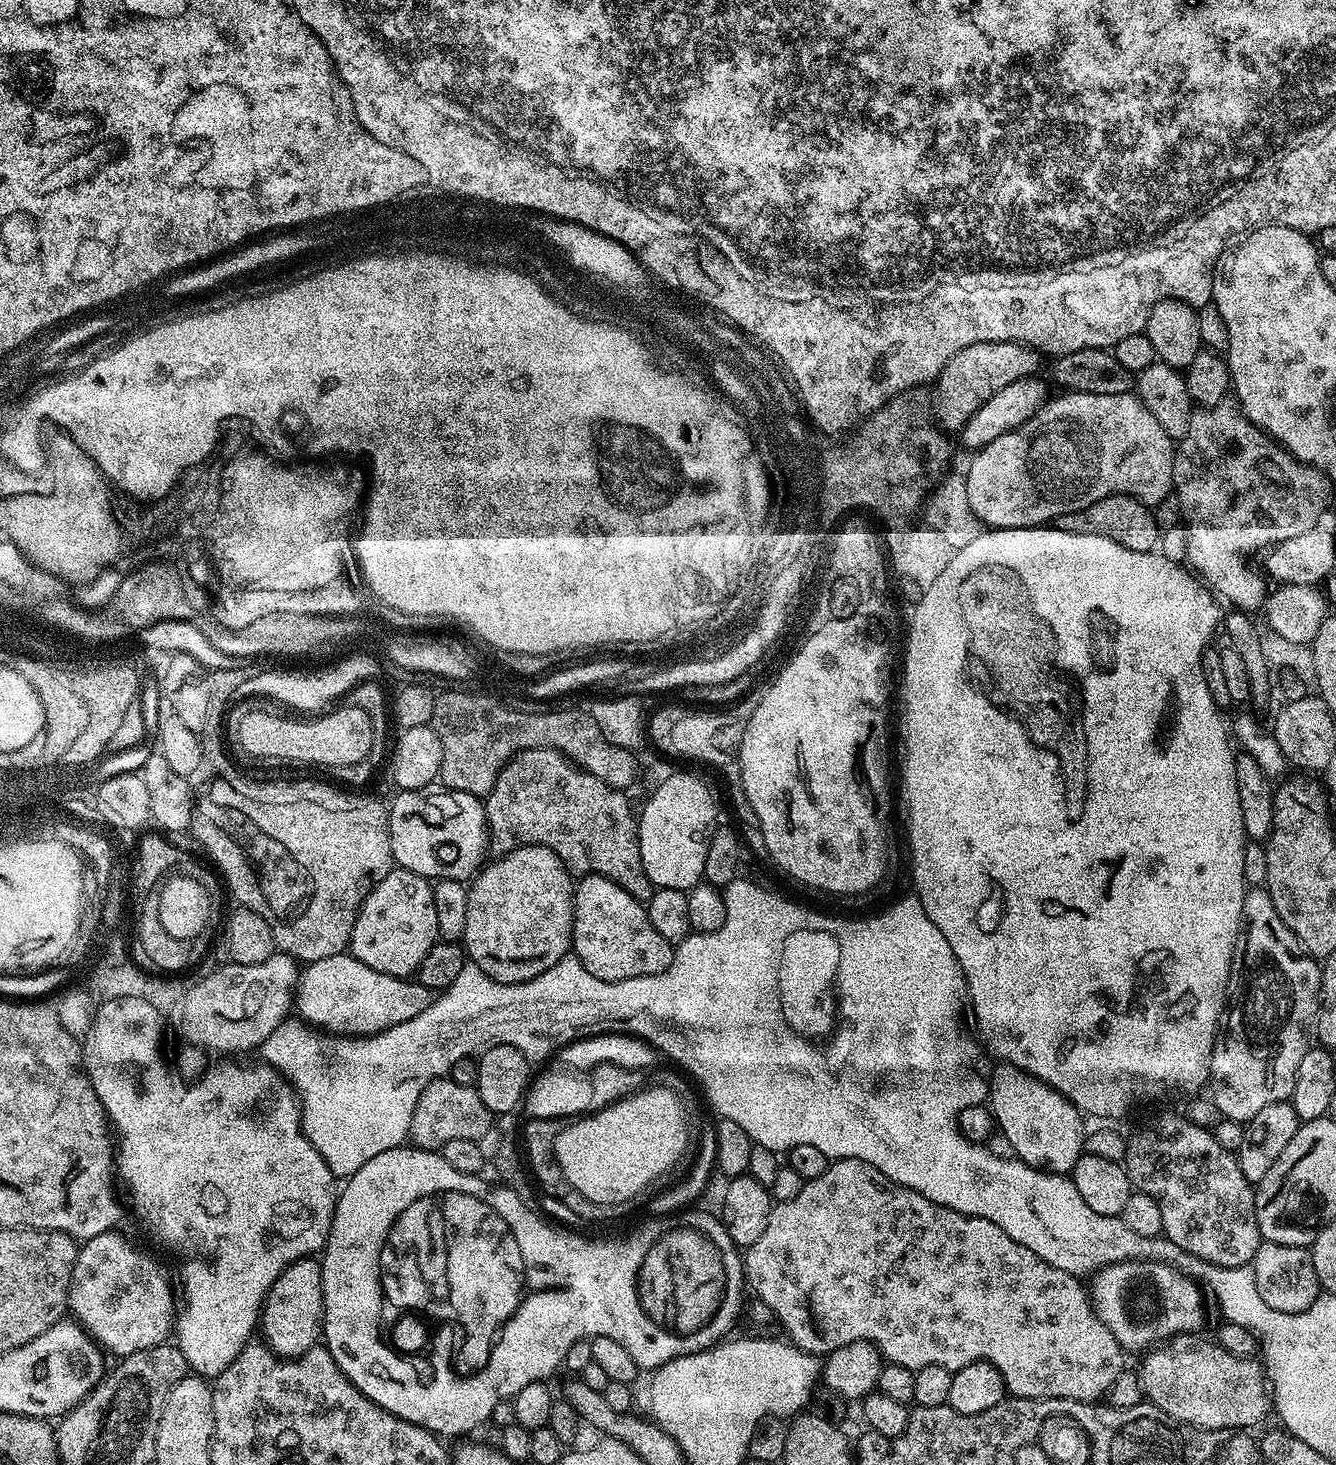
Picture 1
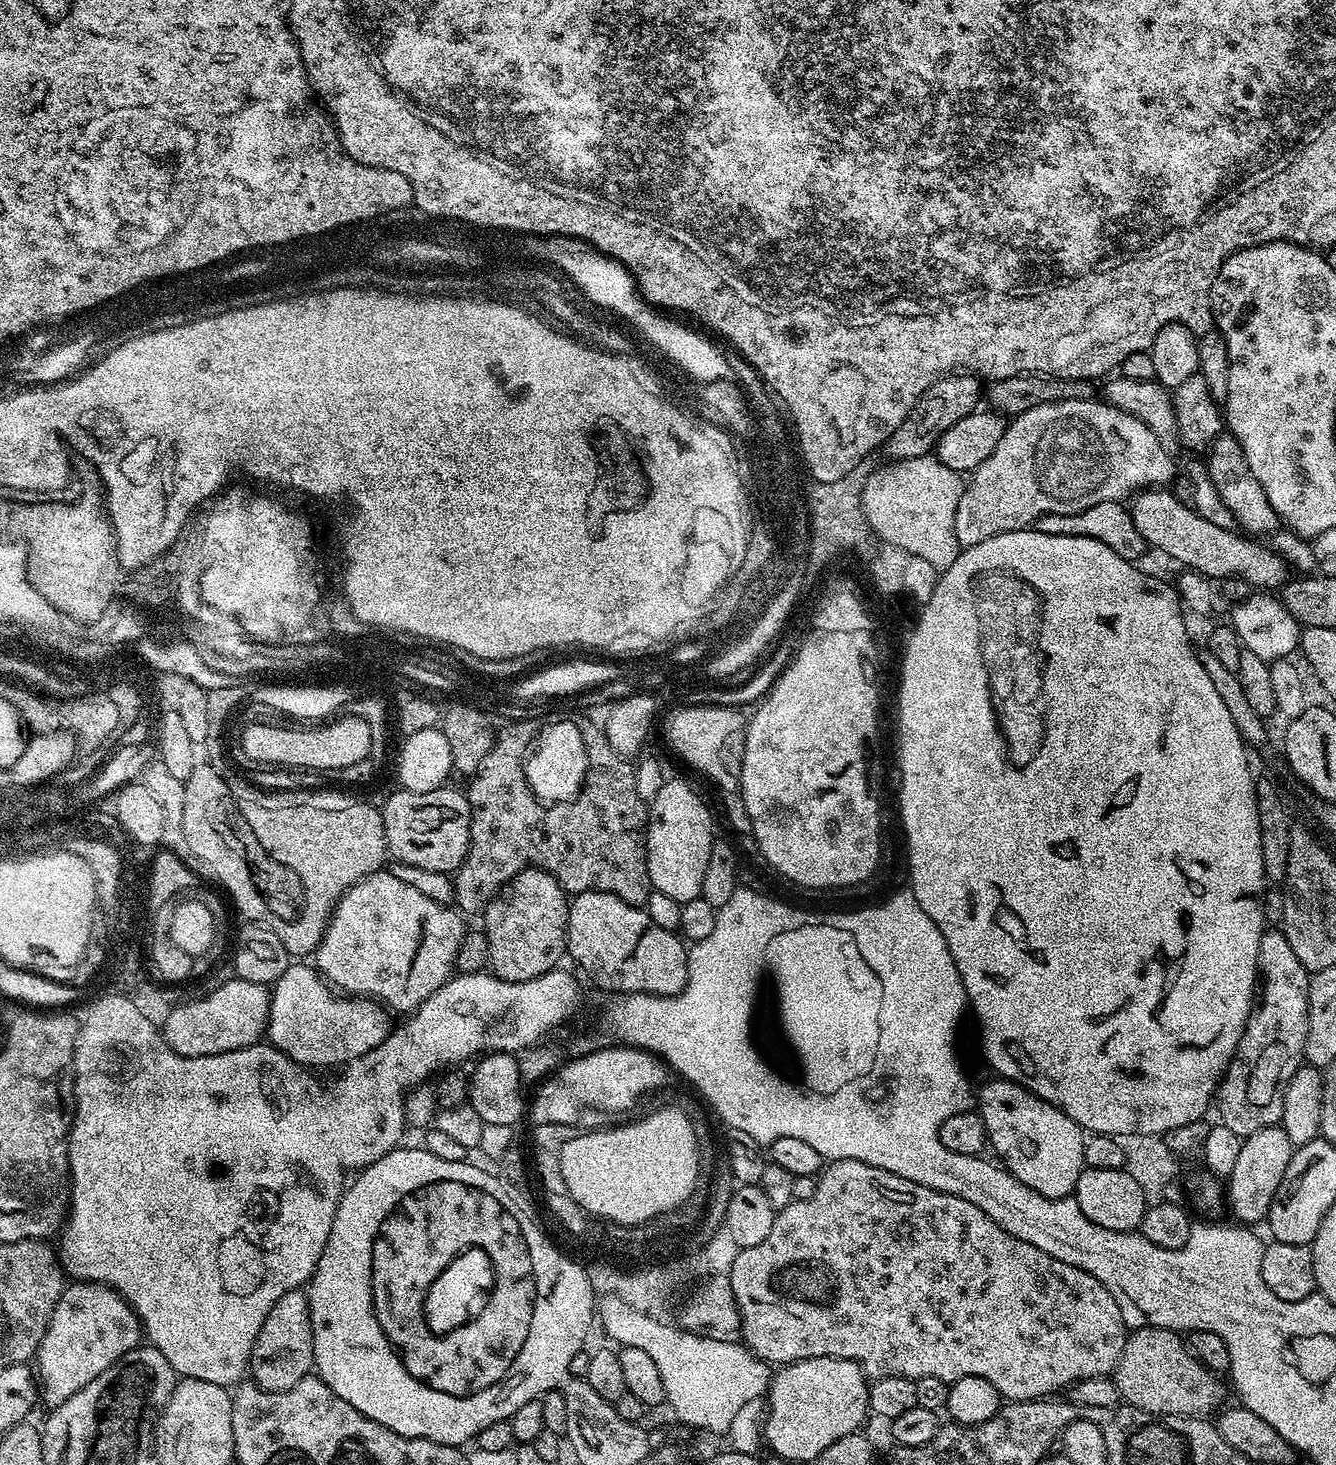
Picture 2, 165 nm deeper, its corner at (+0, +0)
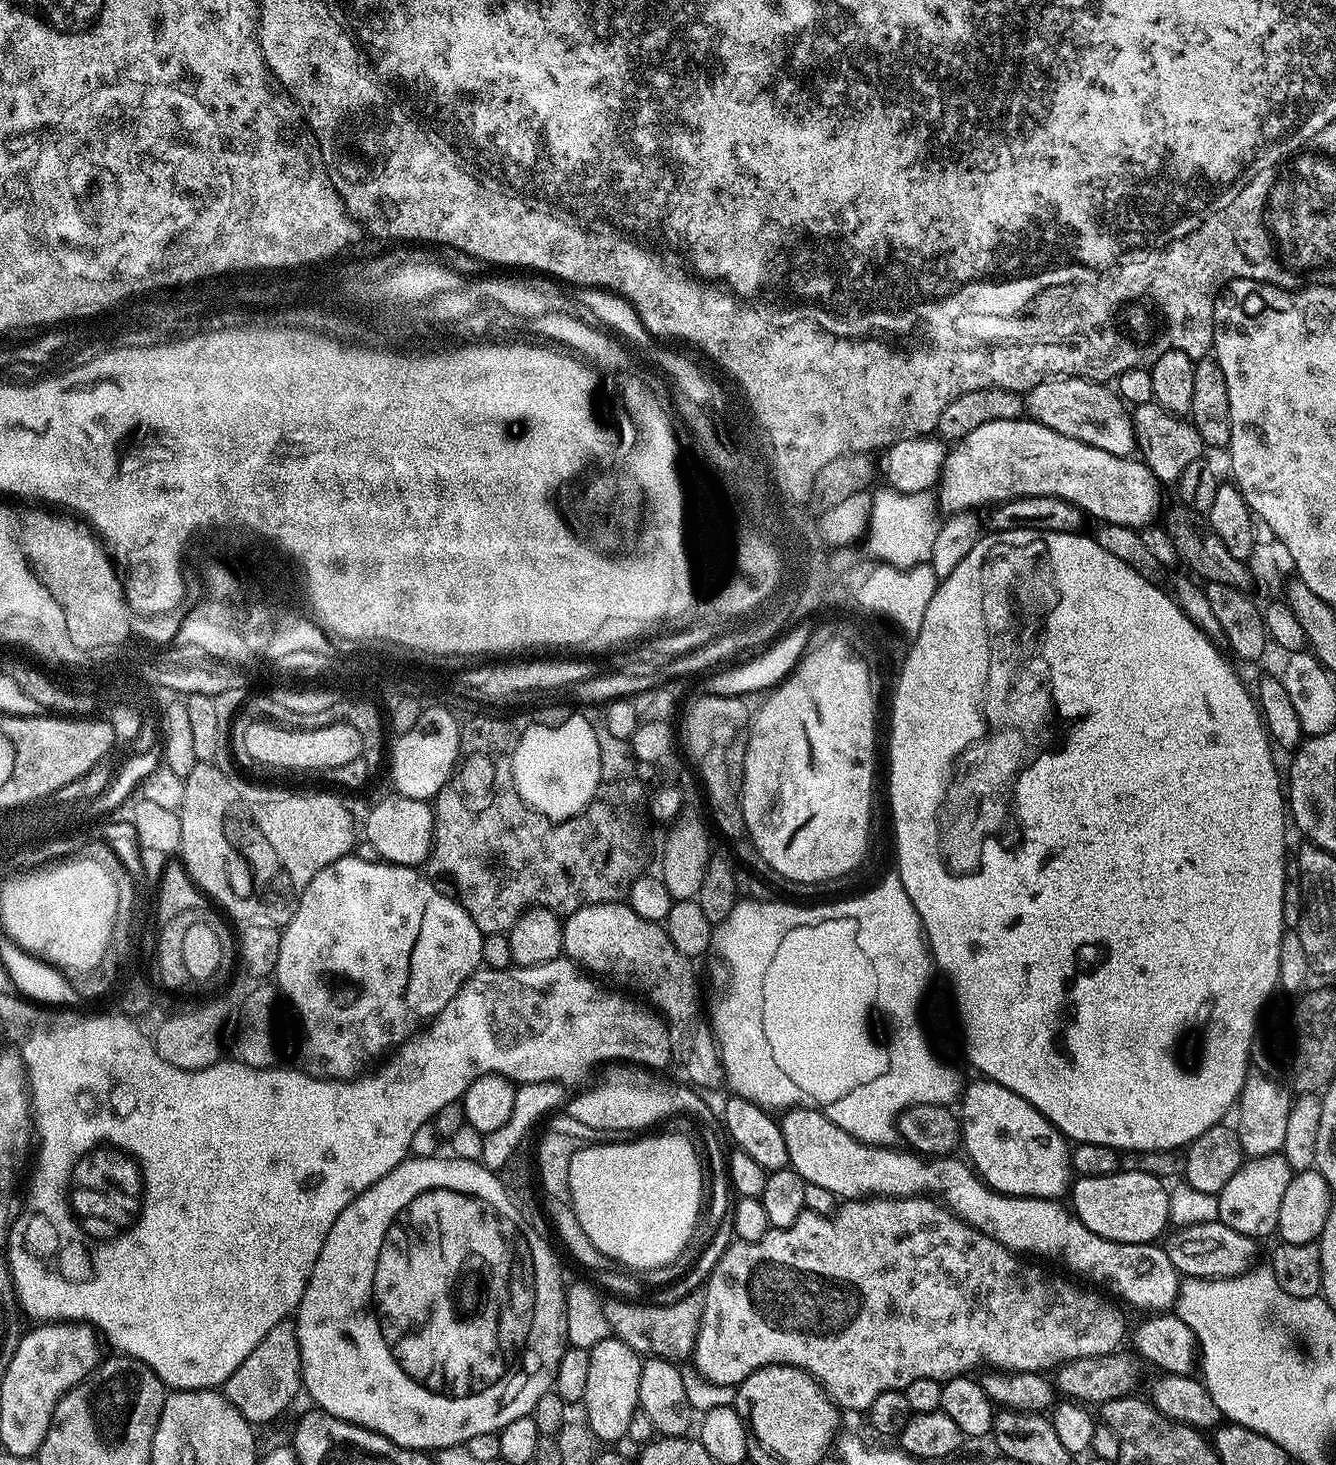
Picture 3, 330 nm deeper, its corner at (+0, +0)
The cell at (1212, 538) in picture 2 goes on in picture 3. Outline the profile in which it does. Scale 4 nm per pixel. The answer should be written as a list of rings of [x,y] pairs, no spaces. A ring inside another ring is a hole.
[[[1021,418],[1018,420],[1007,420],[1006,422],[986,422],[982,426],[978,426],[978,430],[970,430],[970,434],[966,434],[966,438],[957,440],[951,445],[948,457],[944,459],[944,469],[940,471],[938,508],[941,513],[955,514],[965,510],[977,509],[978,504],[989,503],[988,505],[991,505],[995,502],[1017,500],[1023,496],[1057,496],[1079,506],[1081,511],[1086,513],[1091,519],[1093,516],[1094,519],[1100,520],[1099,522],[1104,524],[1117,524],[1122,527],[1143,530],[1157,523],[1156,515],[1160,512],[1160,488],[1162,488],[1162,481],[1148,469],[1143,459],[1133,458],[1132,456],[1115,456],[1106,450],[1098,450],[1094,446],[1083,444],[1081,440],[1060,436],[1054,430],[1039,424],[1037,420]]]

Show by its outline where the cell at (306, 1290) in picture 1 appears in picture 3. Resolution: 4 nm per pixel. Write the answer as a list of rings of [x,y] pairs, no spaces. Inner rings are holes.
[[[291,1319],[283,1320],[254,1350],[250,1350],[250,1358],[230,1374],[222,1391],[230,1403],[236,1407],[238,1414],[246,1418],[253,1426],[268,1424],[276,1420],[292,1404],[292,1399],[302,1392],[300,1375],[300,1347],[296,1337],[296,1325]]]

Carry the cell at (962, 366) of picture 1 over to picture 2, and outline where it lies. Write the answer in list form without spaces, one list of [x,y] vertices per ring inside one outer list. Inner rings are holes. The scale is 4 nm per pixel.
[[[949,374],[938,382],[929,384],[915,403],[915,412],[912,412],[910,420],[903,422],[895,431],[894,448],[886,453],[887,459],[895,462],[929,455],[942,438],[942,434],[946,434],[946,430],[954,426],[954,422],[966,418],[966,414],[977,411],[979,404],[976,403],[979,400],[981,403],[982,400],[982,384],[980,388],[979,383],[981,384],[981,381],[972,374]]]

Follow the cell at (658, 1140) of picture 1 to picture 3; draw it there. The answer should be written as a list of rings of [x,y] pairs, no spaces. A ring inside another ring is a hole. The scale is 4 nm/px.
[[[669,1134],[670,1136],[648,1136],[645,1140],[629,1139],[626,1144],[613,1144],[611,1142],[596,1142],[591,1146],[583,1146],[570,1158],[570,1205],[577,1215],[578,1222],[582,1224],[587,1237],[594,1246],[605,1256],[608,1256],[617,1265],[628,1270],[634,1268],[664,1268],[671,1260],[676,1260],[684,1252],[684,1247],[692,1240],[692,1231],[696,1228],[696,1219],[700,1216],[700,1199],[704,1196],[704,1172],[700,1169],[702,1157],[694,1152],[691,1139],[684,1134]]]

